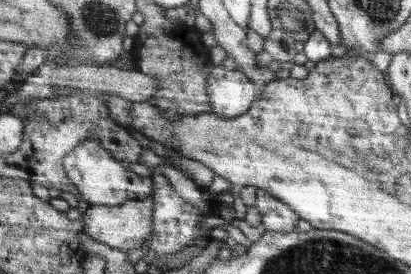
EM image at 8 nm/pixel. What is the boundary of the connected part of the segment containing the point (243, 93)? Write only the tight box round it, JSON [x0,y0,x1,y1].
[206,64,260,118]

